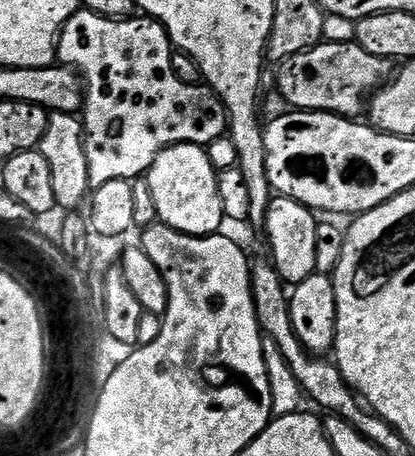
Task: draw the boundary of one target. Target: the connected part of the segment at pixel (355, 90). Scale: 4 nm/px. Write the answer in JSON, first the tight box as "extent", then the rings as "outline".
{"extent":[277,42,392,117],"outline":[[[323,42],[307,52],[281,61],[277,95],[291,109],[303,112],[331,112],[337,116],[361,117],[371,95],[392,76],[391,61],[368,54],[357,42]]]}

